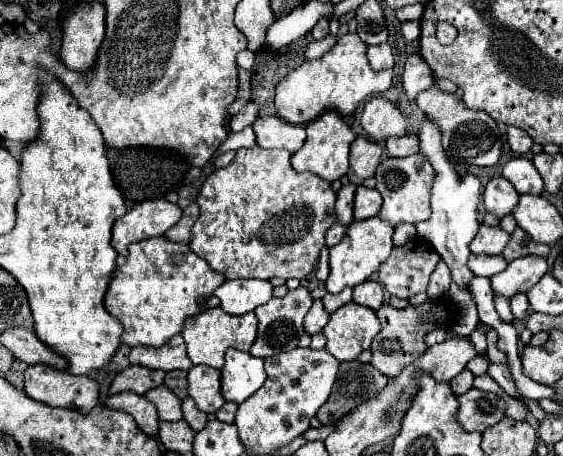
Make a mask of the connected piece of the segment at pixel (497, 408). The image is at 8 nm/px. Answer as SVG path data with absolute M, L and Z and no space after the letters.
M471 388L463 396L457 396L459 400L459 424L469 432L485 432L489 426L497 424L505 418L507 404L501 396L493 392L483 392L477 388Z

